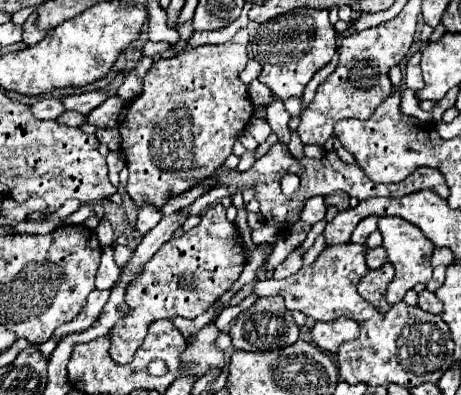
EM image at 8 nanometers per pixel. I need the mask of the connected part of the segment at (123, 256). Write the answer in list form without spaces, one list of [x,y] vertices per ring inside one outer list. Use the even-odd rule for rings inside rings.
[[[114,245],[114,261],[120,267],[120,271],[126,269],[126,263],[130,261],[130,257],[132,257],[132,249],[130,247],[126,247],[126,245]]]

